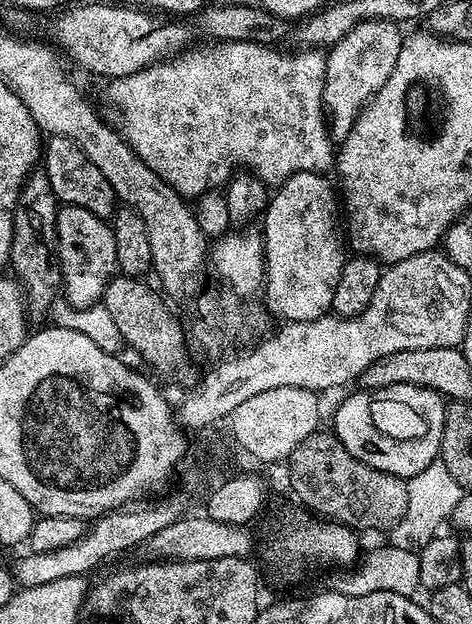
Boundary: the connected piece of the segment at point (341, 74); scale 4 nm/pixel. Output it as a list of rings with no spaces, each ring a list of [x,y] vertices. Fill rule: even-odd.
[[[365,20],[348,30],[348,34],[325,53],[326,81],[322,100],[326,104],[330,134],[335,141],[341,142],[353,132],[362,109],[373,100],[380,86],[392,78],[404,39],[404,32],[398,28],[401,27],[392,20]]]

